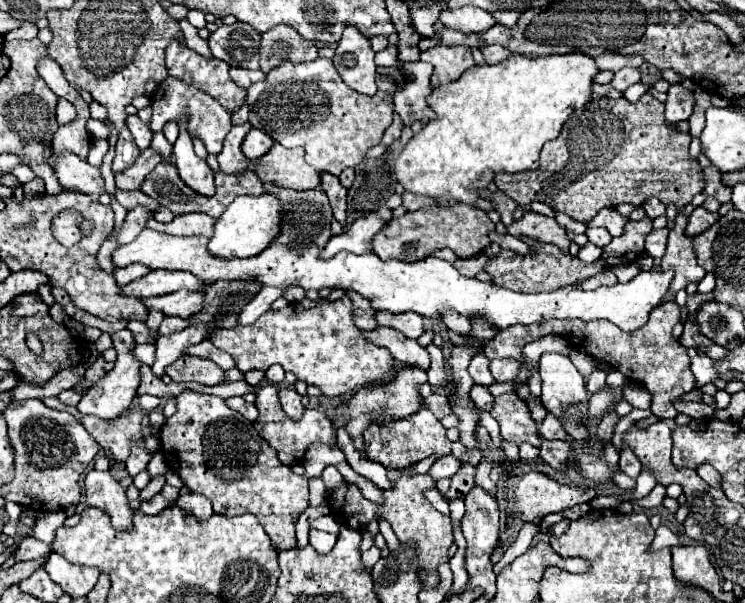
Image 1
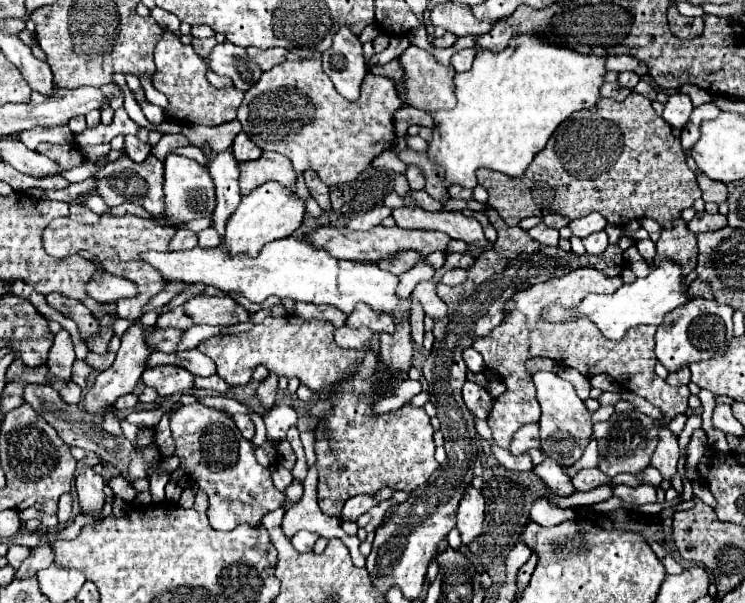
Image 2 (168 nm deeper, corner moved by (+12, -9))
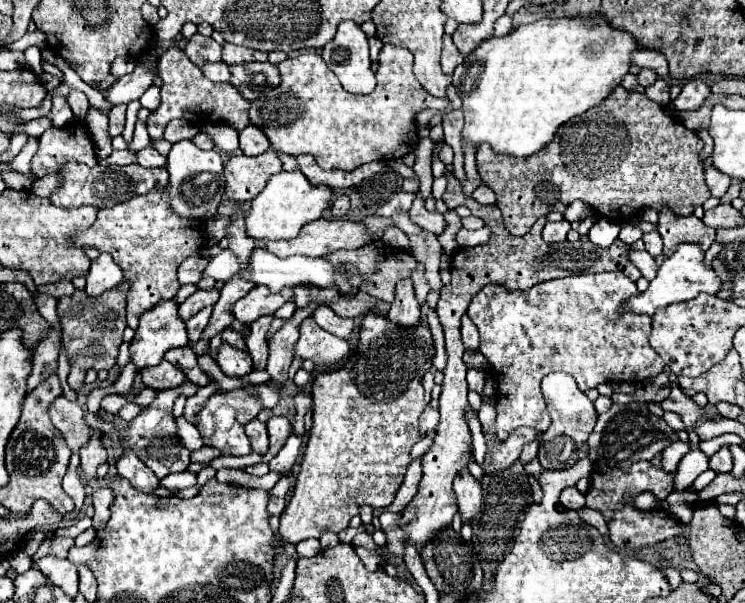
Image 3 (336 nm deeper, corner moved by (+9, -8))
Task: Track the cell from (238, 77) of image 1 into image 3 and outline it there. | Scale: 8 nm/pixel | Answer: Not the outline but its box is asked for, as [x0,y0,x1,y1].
[201,62,229,82]

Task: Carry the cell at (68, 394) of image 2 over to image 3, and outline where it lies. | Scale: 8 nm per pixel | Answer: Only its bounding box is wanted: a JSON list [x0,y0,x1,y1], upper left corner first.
[57,280,129,392]

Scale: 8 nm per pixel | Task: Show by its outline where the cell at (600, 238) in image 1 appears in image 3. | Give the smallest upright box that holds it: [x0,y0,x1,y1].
[589,220,619,248]

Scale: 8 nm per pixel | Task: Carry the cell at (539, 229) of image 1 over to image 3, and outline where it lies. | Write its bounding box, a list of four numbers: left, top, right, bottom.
[543,220,571,244]

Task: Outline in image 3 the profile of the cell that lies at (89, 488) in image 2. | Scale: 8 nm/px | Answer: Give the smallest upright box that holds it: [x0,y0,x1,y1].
[81,430,107,484]

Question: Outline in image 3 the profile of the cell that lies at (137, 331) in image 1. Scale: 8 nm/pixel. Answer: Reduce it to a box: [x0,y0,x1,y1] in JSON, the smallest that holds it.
[187,306,211,348]

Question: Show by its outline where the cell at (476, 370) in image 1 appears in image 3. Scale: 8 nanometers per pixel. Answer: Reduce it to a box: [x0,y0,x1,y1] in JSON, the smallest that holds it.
[461,316,479,352]

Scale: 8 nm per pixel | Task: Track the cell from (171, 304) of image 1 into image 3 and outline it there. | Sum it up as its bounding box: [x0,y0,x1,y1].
[233,288,293,324]

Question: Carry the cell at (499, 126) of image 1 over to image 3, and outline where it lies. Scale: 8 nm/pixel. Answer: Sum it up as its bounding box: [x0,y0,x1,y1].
[453,18,637,158]

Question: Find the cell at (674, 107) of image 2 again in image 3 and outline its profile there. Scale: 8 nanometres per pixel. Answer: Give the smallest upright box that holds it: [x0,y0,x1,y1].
[673,80,711,112]

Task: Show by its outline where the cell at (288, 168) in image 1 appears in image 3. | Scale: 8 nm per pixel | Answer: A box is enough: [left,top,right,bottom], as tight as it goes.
[225,148,283,202]

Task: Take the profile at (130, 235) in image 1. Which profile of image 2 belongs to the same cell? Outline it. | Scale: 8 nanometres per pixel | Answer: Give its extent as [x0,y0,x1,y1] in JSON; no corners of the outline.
[44,213,176,321]

